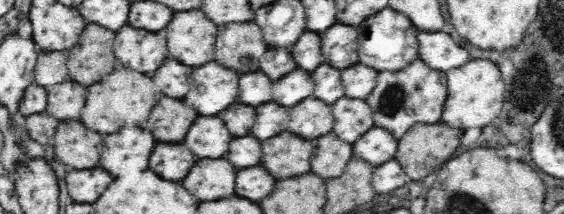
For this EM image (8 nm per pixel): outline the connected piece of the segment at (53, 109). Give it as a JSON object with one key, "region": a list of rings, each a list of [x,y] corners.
{"region":[[[63,82],[46,88],[48,104],[45,113],[59,120],[79,119],[85,105],[85,87],[77,82]]]}

